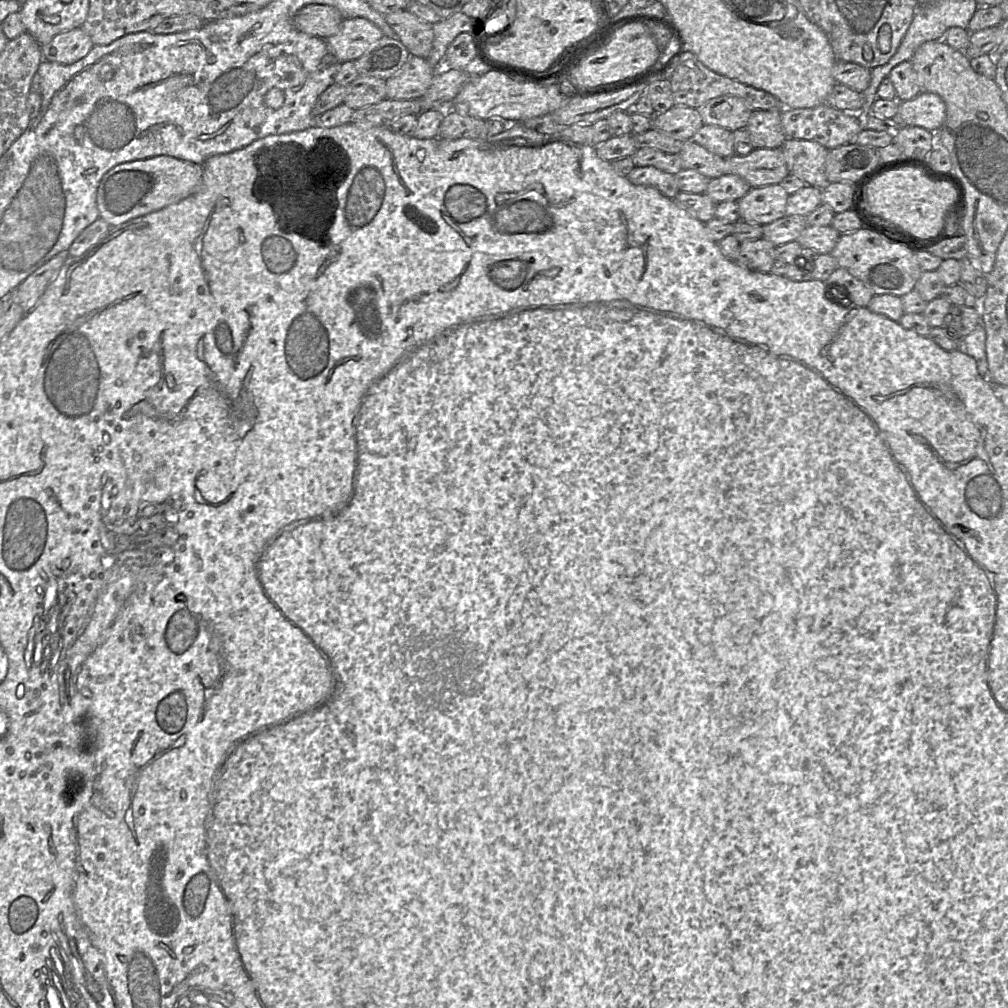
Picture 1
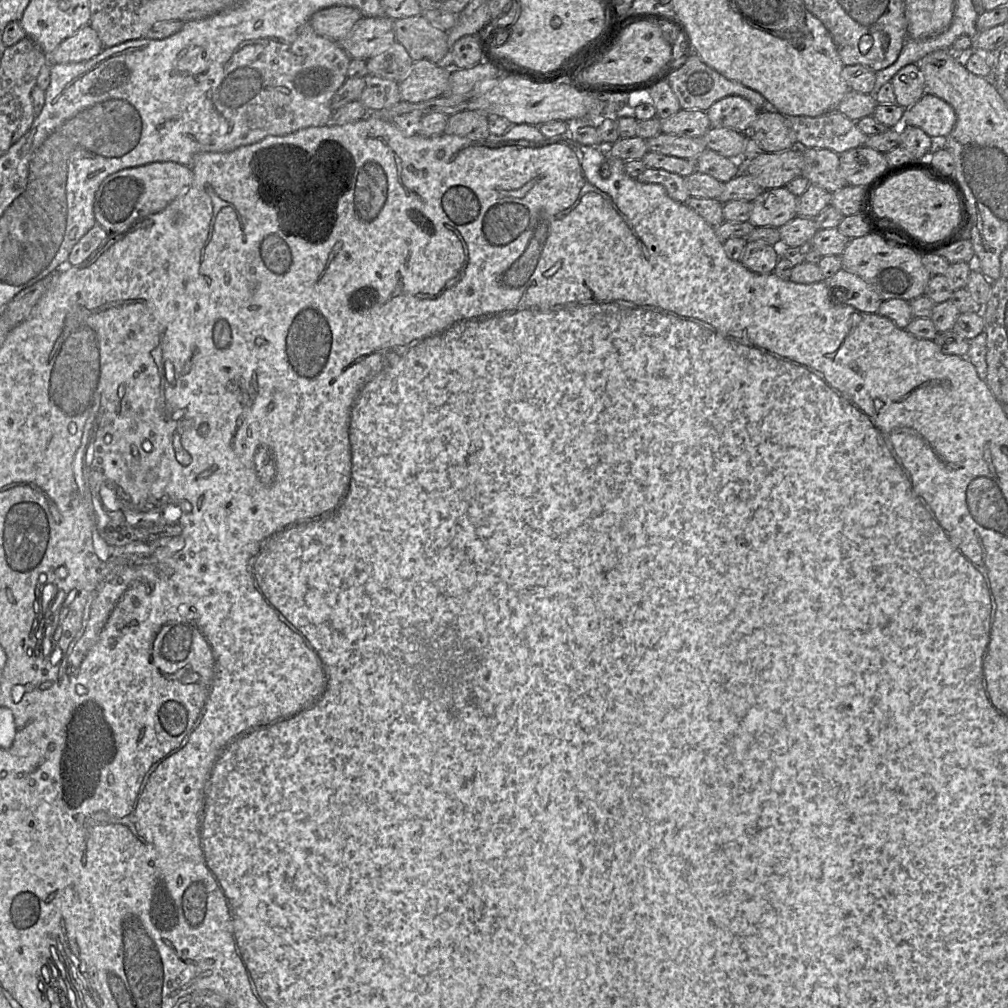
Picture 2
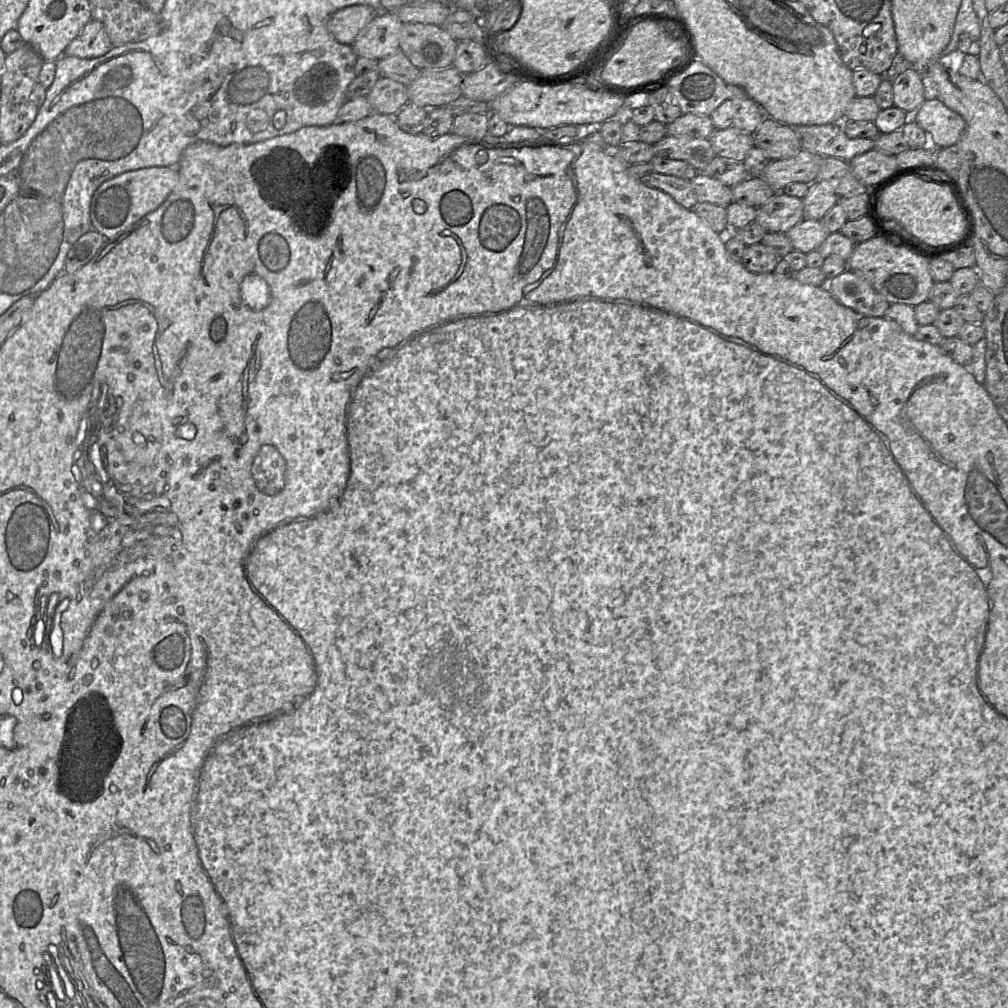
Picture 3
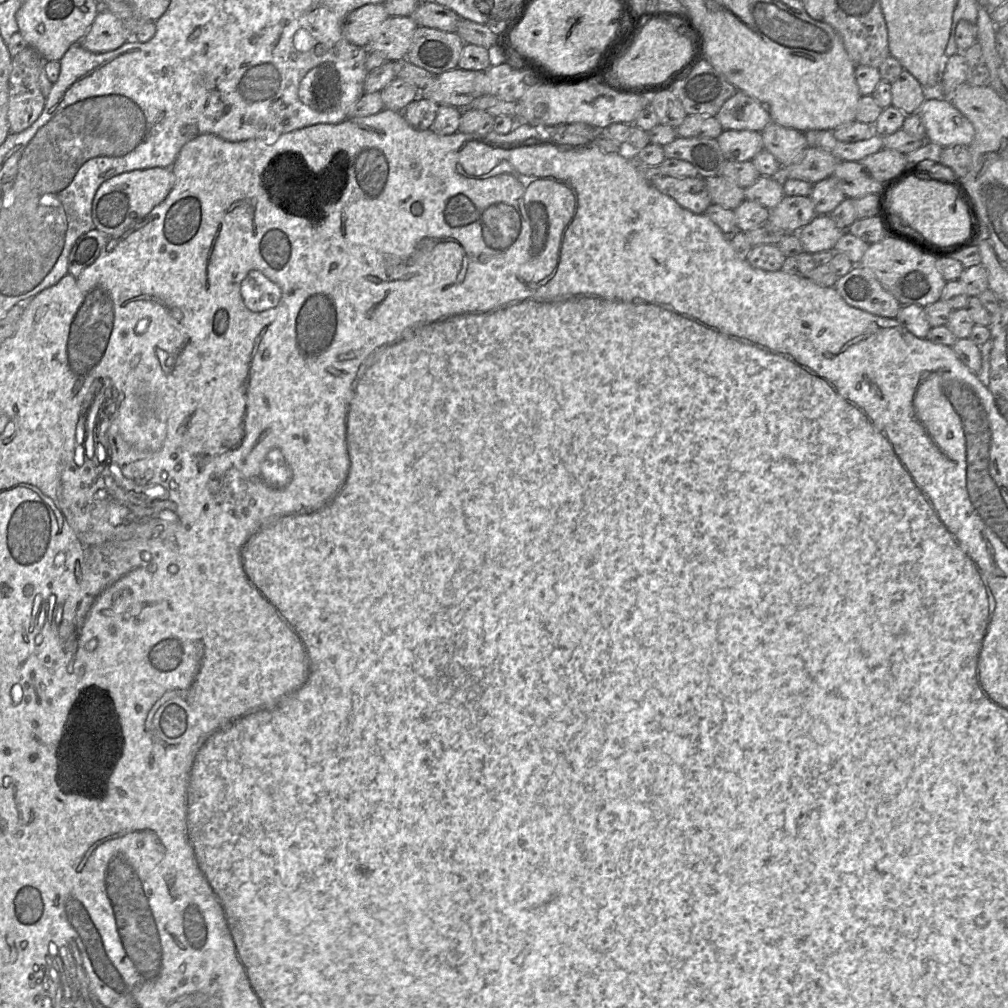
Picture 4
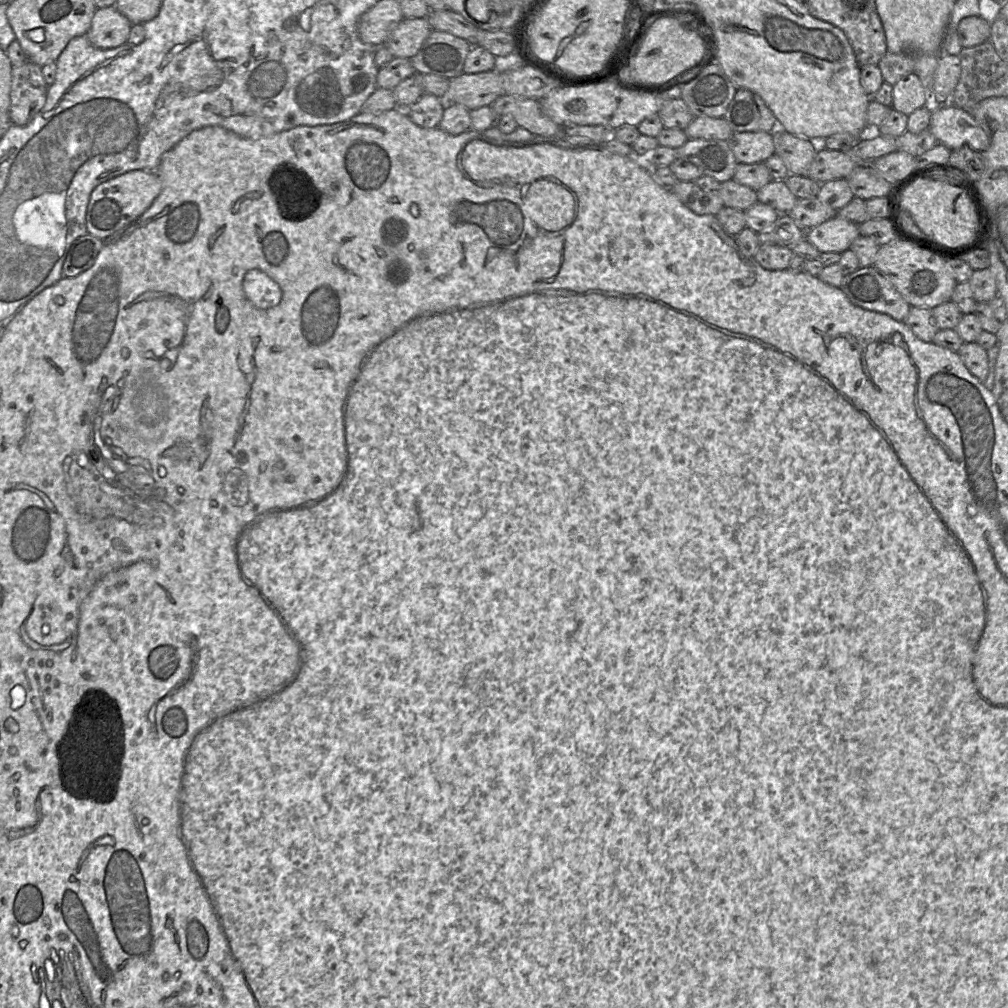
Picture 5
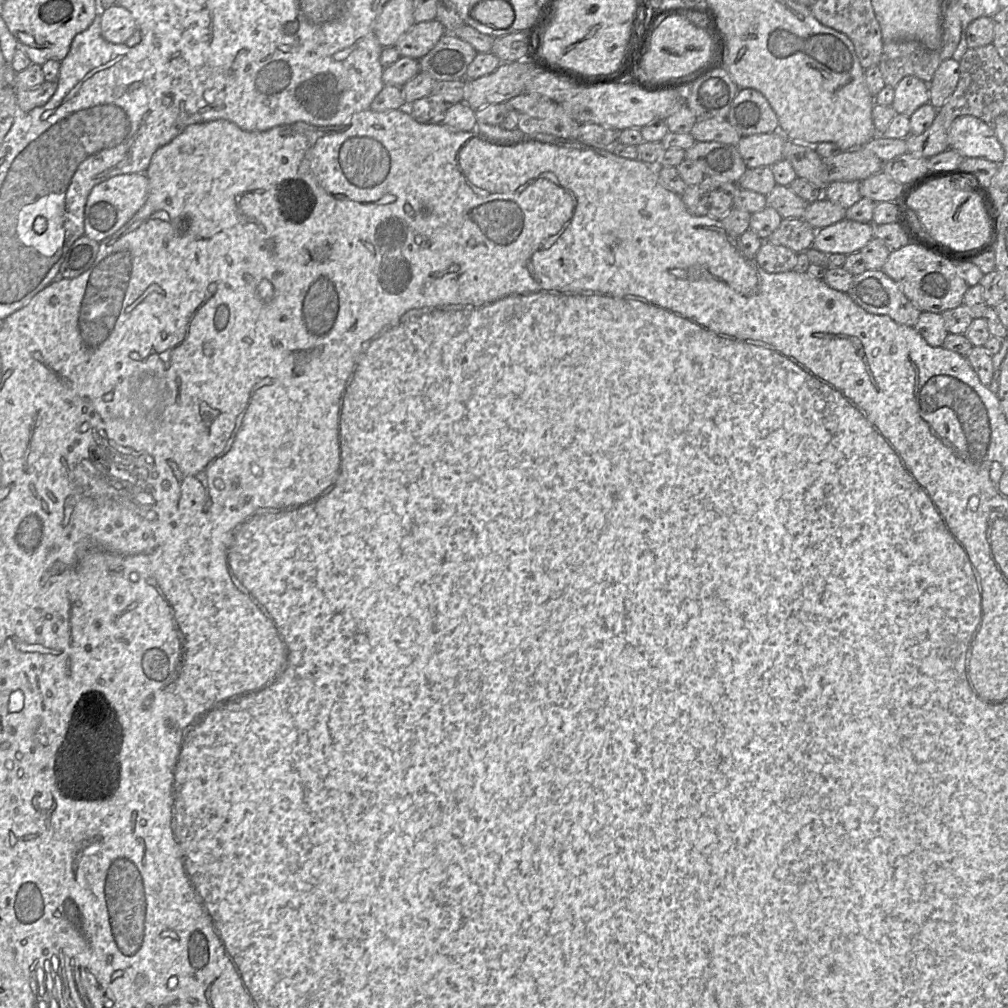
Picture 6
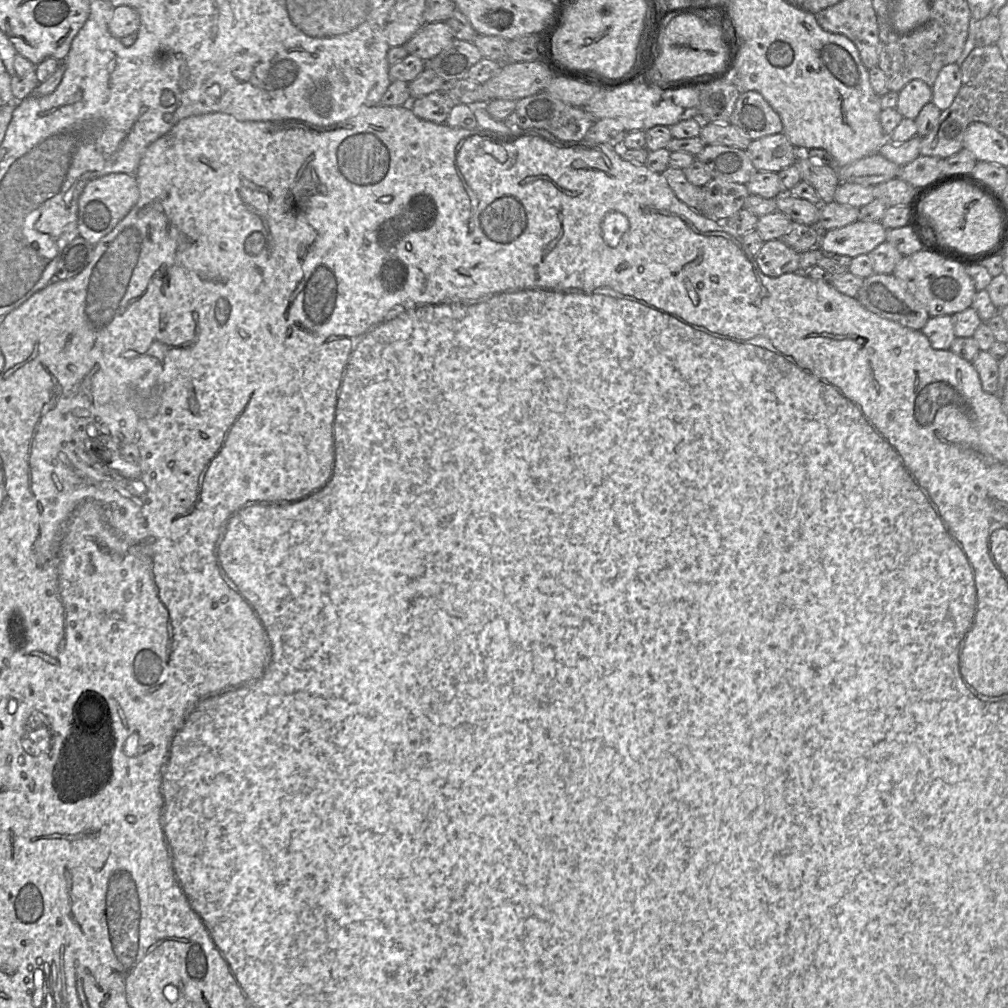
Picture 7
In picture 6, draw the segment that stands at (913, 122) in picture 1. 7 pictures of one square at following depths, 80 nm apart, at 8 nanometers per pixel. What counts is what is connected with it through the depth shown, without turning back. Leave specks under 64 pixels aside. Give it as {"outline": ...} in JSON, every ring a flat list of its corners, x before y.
{"outline":[[971,115,959,116,953,121,948,143,949,148,963,157,985,158,996,163,1001,163,1005,157,992,126]]}

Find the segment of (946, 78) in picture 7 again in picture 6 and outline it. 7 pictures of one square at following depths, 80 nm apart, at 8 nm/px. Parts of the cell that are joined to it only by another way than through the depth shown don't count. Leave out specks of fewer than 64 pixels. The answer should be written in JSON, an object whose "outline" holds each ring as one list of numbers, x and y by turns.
{"outline":[[953,58,941,62,929,83,929,102,937,110,954,93,959,81,959,62]]}

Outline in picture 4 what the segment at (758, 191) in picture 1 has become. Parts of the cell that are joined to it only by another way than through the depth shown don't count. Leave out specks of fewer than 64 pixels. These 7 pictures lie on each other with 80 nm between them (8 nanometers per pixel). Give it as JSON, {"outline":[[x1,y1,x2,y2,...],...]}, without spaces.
{"outline":[[785,196,770,210,768,221,787,233,797,233,817,216,808,196]]}

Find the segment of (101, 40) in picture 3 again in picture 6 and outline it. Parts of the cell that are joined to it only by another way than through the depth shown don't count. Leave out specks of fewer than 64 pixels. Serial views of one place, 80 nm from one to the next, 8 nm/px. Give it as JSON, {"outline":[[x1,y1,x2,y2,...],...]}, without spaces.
{"outline":[[119,5,105,8,100,22,102,37,113,44,124,44,137,29,132,14]]}

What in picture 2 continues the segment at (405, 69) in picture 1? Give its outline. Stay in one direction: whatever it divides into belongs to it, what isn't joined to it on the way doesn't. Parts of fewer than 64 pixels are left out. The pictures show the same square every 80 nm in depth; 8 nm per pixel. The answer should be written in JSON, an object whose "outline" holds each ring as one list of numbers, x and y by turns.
{"outline":[[427,59,414,61,409,75,399,82,401,101,422,102,447,95,451,68]]}

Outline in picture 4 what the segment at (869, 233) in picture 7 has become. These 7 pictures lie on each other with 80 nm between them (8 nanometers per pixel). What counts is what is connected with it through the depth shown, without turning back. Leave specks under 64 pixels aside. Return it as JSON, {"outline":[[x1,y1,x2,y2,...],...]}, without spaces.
{"outline":[[817,215,797,232,805,252,814,254,833,250,837,241,847,232,839,228,829,215]]}

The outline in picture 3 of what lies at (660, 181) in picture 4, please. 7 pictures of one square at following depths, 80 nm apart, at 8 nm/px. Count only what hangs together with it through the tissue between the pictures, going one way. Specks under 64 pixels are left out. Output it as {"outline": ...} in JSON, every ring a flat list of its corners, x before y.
{"outline":[[654,171,641,181,649,187,667,193,686,209,693,209,698,203,690,180,673,175,660,174]]}

